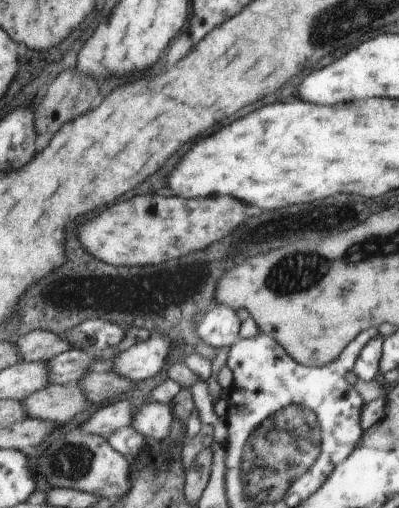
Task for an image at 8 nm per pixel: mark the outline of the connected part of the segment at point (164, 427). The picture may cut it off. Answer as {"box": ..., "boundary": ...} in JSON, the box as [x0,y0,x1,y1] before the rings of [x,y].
{"box":[132,402,174,442],"boundary":[[[140,402],[133,414],[132,427],[144,437],[153,438],[157,442],[165,441],[170,436],[174,423],[170,405],[156,402]]]}

